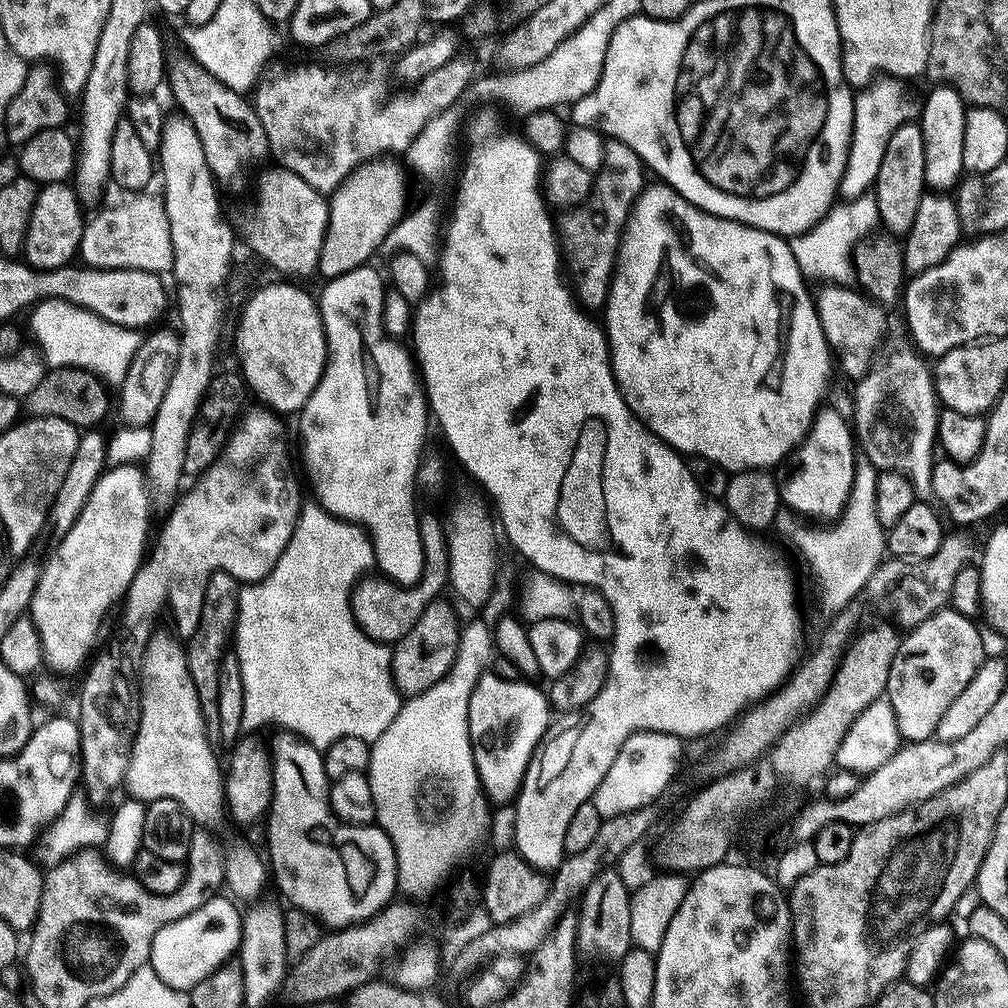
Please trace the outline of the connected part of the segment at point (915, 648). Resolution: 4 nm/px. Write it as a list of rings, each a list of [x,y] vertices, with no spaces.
[[[945,606],[915,625],[912,632],[900,641],[898,654],[890,666],[886,698],[894,706],[894,718],[898,722],[900,739],[904,742],[919,742],[935,737],[942,714],[953,704],[954,698],[970,686],[970,678],[978,674],[984,665],[984,640],[976,629],[977,621]]]

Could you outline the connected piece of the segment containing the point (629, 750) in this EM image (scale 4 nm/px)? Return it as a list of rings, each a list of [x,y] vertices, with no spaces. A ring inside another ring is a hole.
[[[635,732],[628,741],[618,750],[618,758],[614,758],[614,766],[606,770],[606,778],[596,788],[590,803],[598,810],[601,818],[616,816],[619,812],[629,812],[635,808],[641,808],[647,804],[659,801],[659,796],[668,788],[668,783],[676,776],[676,771],[680,768],[680,755],[684,748],[681,737],[662,734],[661,732]]]

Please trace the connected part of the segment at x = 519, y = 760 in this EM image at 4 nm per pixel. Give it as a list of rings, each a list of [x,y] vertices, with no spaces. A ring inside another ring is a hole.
[[[491,672],[481,675],[471,692],[468,707],[468,725],[470,726],[472,754],[475,760],[476,773],[479,774],[481,789],[485,797],[493,804],[511,803],[519,795],[523,787],[527,771],[535,757],[535,750],[545,739],[549,731],[550,714],[552,708],[547,695],[536,688],[537,685],[524,680],[504,680]],[[504,683],[504,696],[500,696],[500,684]],[[474,692],[488,692],[488,696],[476,696]]]

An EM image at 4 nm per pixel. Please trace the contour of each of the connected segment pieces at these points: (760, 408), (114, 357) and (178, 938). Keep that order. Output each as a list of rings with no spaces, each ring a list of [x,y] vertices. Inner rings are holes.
[[[667,182],[655,183],[649,183],[632,206],[632,215],[620,238],[620,251],[616,253],[616,271],[612,273],[612,285],[608,287],[608,303],[602,309],[602,327],[608,337],[616,387],[632,413],[659,440],[664,440],[677,452],[710,458],[710,462],[718,462],[718,466],[730,474],[744,472],[747,468],[771,469],[771,464],[778,463],[780,459],[781,463],[807,434],[812,417],[821,405],[820,399],[828,388],[828,375],[832,368],[834,372],[834,356],[824,337],[813,293],[808,293],[806,277],[801,274],[798,262],[794,262],[791,243],[785,237],[703,212],[682,198],[682,194],[678,194]]]
[[[45,298],[31,312],[32,332],[36,335],[35,343],[44,354],[45,365],[52,368],[85,368],[108,386],[124,383],[142,339],[135,327],[124,327],[104,320],[88,307],[80,307],[69,300]]]
[[[217,894],[198,906],[194,914],[186,914],[186,918],[170,922],[170,926],[162,926],[162,930],[154,934],[150,967],[156,971],[158,978],[162,978],[162,982],[166,982],[166,986],[178,992],[188,992],[198,986],[202,978],[214,974],[214,970],[229,963],[237,955],[242,912],[235,906],[227,895]]]

